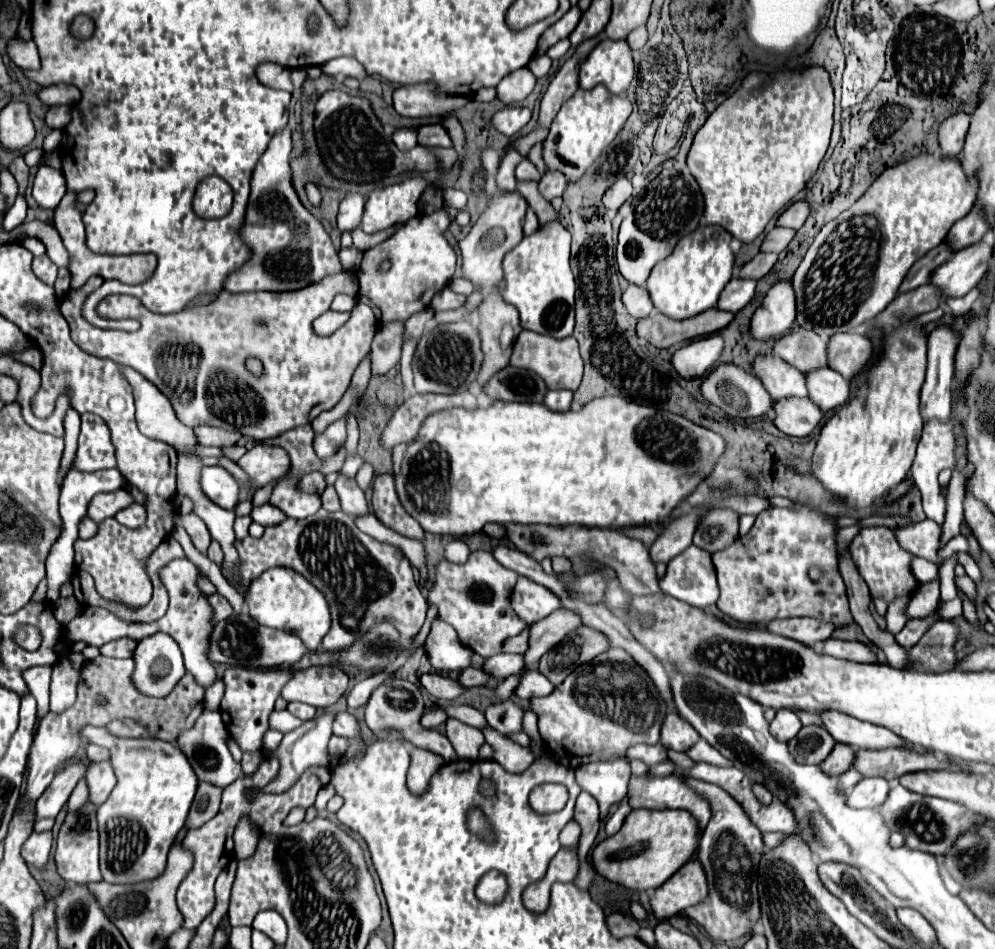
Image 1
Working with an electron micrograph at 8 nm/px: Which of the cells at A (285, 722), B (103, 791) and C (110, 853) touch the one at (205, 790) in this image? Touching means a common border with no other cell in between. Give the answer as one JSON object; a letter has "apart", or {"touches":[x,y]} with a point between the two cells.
{"A":"apart","B":"apart","C":{"touches":[191,803]}}

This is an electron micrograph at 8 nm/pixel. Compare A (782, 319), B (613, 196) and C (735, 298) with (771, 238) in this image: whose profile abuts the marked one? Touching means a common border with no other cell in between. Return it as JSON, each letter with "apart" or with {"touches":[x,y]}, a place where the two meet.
{"A":"apart","B":"apart","C":"apart"}

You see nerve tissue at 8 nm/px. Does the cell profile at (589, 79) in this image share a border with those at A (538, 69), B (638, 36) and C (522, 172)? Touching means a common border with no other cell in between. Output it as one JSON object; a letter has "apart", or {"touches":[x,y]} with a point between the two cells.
{"A":"apart","B":{"touches":[628,46]},"C":"apart"}

